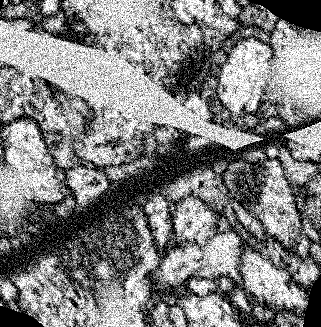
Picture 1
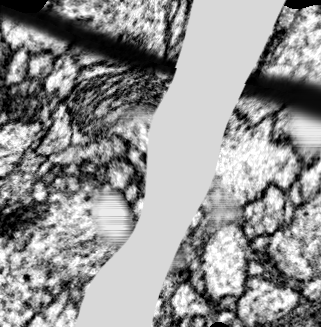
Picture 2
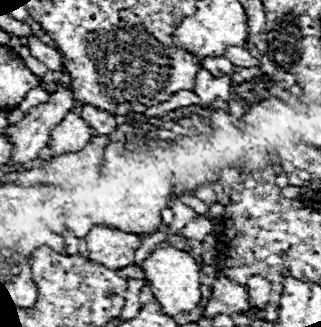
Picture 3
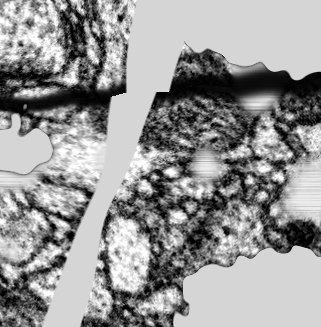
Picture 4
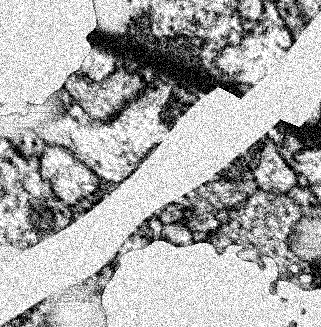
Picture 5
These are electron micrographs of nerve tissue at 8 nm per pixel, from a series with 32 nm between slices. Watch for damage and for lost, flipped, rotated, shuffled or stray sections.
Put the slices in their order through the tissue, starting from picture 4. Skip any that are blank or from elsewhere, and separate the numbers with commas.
4, 2, 3, 1, 5

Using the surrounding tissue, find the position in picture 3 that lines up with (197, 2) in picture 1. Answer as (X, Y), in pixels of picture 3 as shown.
(254, 301)

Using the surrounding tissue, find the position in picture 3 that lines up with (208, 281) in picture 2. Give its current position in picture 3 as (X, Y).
(195, 291)

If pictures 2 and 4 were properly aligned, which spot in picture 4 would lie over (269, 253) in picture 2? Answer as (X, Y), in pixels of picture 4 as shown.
(52, 234)

